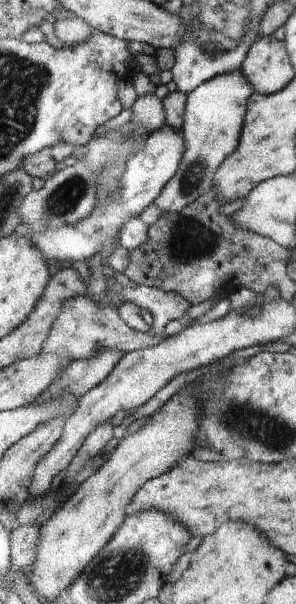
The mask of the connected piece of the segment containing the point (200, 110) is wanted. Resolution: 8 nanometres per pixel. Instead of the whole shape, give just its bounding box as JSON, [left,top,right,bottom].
[155,70,255,213]

